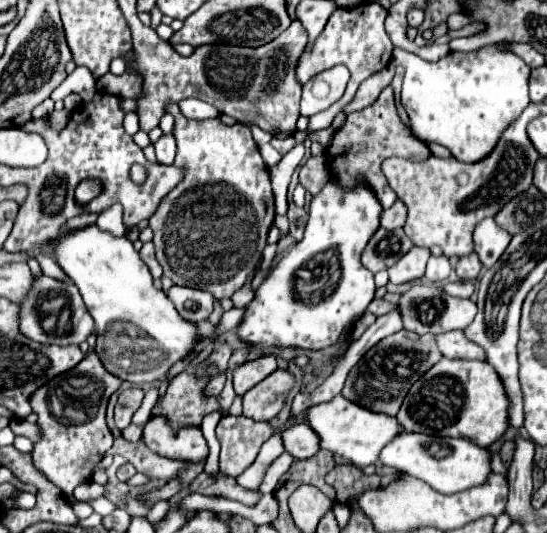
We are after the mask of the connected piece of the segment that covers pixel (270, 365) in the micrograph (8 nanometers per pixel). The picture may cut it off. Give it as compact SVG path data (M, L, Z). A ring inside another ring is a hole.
M265 354L257 360L249 360L233 370L233 388L239 396L243 396L247 390L251 390L257 382L261 382L265 376L269 376L277 368L275 356Z

